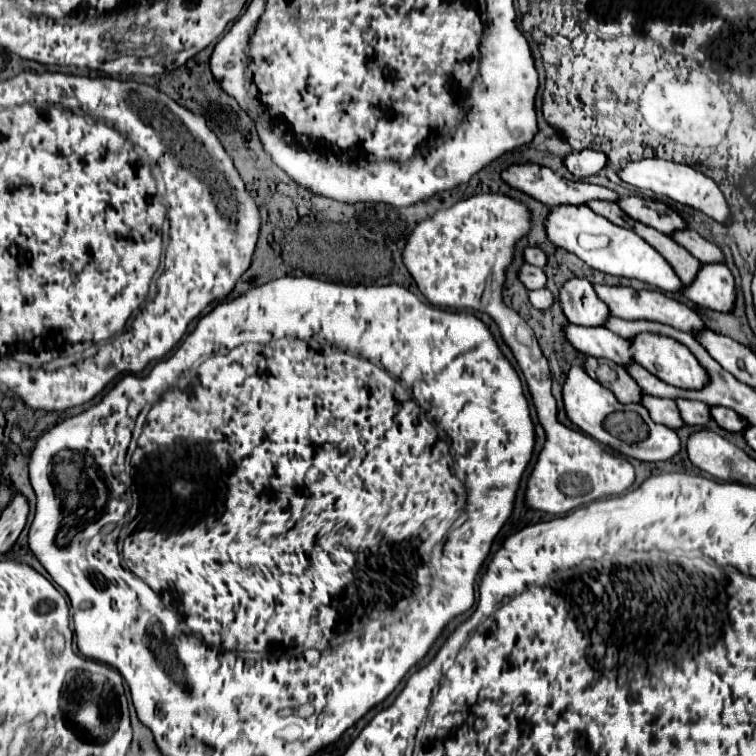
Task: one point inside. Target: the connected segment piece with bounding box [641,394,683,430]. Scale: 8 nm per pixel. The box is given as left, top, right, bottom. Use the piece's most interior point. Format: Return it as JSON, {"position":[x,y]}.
{"position":[663,411]}

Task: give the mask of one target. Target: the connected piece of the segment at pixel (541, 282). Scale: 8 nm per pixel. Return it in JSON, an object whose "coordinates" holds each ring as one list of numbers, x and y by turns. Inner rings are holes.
{"coordinates":[[523,264,523,266,519,268,519,280,523,282,523,286,525,286,527,290,545,288,545,282,547,282,543,270,541,270,541,268,535,268,535,266,531,266,531,264]]}

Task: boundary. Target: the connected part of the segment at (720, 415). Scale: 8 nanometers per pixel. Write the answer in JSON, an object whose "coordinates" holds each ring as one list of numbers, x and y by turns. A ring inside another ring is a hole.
{"coordinates":[[713,406,711,408,711,418,725,430,729,432,743,432,743,428,747,426,747,420,743,420,739,414,735,414,731,408,723,408,723,406]]}

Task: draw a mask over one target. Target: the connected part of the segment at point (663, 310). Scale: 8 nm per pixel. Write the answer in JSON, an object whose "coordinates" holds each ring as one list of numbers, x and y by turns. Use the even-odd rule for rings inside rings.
{"coordinates":[[601,284,593,286,593,288,595,288,597,296,607,304,611,316,617,316,623,320,657,320,657,322,669,324,669,326,679,328,679,330,689,332,689,334,703,328,701,318,691,308,665,296,659,290,633,290,633,288,625,288,625,286,601,286]]}

